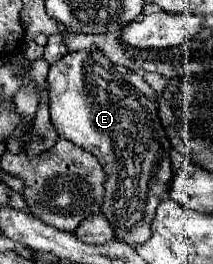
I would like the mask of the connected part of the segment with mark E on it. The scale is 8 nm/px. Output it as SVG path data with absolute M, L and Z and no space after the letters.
M86 50L68 52L64 58L60 58L50 66L48 84L50 84L50 120L58 136L94 154L106 172L106 182L104 182L106 192L100 210L110 222L116 240L122 240L130 246L144 244L152 236L150 226L154 220L154 212L160 200L164 198L164 194L168 192L172 180L170 142L158 120L158 106L154 104L154 100L146 98L138 88L126 82L112 68L110 60L106 60L102 52L86 52Z

